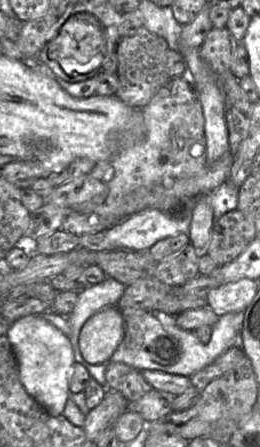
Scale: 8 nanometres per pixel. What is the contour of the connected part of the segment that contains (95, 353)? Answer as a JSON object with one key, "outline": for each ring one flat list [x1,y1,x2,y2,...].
{"outline":[[117,307,104,308,95,313,83,326,78,344,87,363,105,365,112,360,125,337,125,324]]}

